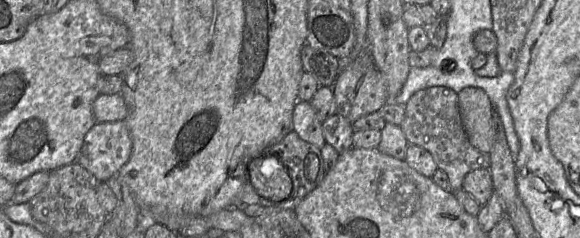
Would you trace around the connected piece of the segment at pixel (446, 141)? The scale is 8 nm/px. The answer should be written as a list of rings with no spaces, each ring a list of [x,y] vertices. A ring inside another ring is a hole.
[[[445,86],[425,88],[414,93],[404,108],[400,127],[407,141],[431,153],[438,169],[447,173],[451,192],[462,189],[463,180],[469,172],[490,167],[490,153],[477,150],[467,137],[460,116],[457,92]]]

